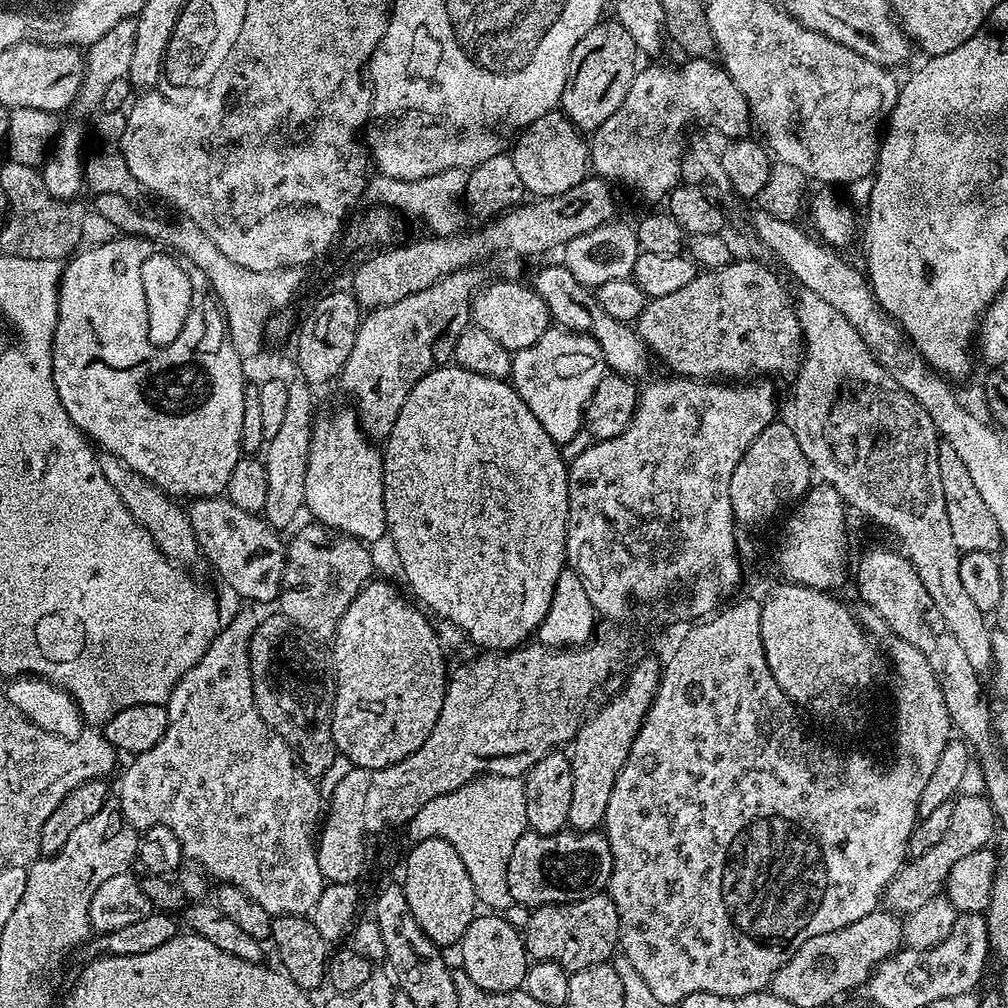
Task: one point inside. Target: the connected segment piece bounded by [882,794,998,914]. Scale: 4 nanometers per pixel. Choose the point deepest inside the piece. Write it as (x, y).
(973, 822)

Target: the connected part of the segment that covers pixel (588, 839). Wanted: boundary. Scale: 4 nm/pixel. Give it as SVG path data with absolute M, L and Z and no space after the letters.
M529 830L514 842L506 882L512 903L524 904L531 910L547 904L569 904L591 896L602 881L607 882L611 873L612 851L603 831L538 834Z

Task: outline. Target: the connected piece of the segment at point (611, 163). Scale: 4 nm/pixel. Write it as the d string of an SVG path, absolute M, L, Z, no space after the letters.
M688 58L677 68L667 68L660 62L652 62L649 68L641 67L630 82L630 90L626 90L626 98L622 98L622 106L602 122L590 136L590 168L600 179L613 185L625 184L633 188L648 206L665 199L668 193L681 183L680 155L685 155L684 127L687 124L709 124L712 128L720 128L724 138L744 138L753 127L752 111L748 108L746 98L738 86L730 78L730 74L719 63L711 64L708 58Z

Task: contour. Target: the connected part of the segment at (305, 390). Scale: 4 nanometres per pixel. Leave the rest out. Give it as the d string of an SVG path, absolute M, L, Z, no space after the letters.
M289 383L286 414L282 417L282 426L278 429L278 434L267 437L266 447L262 452L266 470L266 506L262 515L277 530L284 530L284 527L304 508L306 462L310 454L312 426L317 412L316 404L312 401L313 389L307 383L299 383Z

